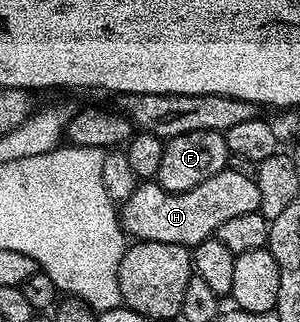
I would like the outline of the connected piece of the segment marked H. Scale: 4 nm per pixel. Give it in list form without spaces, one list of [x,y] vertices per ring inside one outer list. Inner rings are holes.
[[[227,167],[212,179],[204,179],[187,193],[169,193],[157,183],[142,183],[120,209],[123,229],[131,238],[156,243],[176,243],[193,247],[215,236],[218,228],[236,215],[257,213],[260,207],[260,187],[253,176]]]

